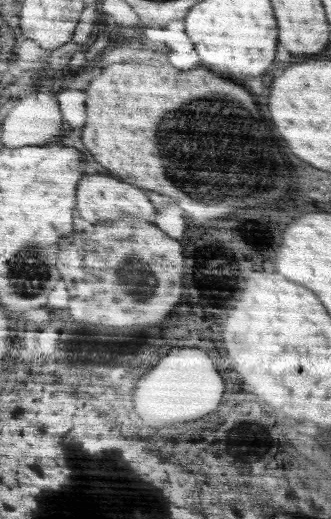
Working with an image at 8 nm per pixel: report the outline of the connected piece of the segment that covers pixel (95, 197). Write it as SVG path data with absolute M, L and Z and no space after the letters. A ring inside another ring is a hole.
M89 173L81 182L78 195L79 215L93 225L106 220L123 218L123 216L133 216L133 218L141 218L154 223L156 210L150 204L148 196L140 190L140 187L134 188L134 186L130 186L130 183L126 184L126 181L120 182L112 174Z

